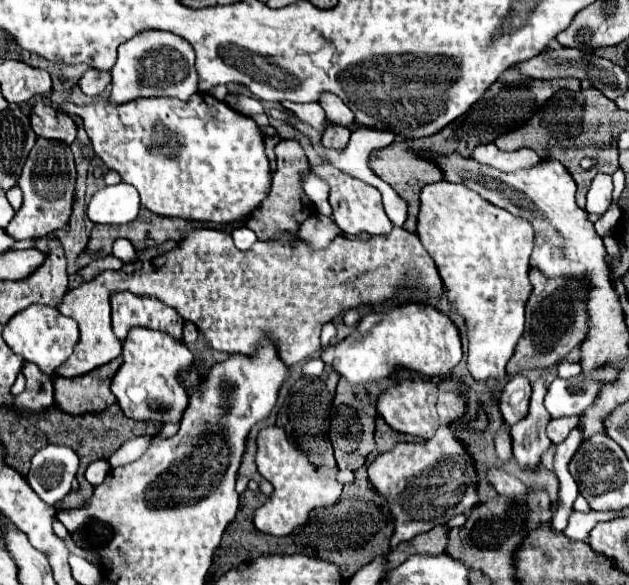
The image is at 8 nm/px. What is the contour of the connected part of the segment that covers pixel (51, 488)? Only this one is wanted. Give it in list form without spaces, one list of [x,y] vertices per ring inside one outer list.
[[[45,446],[33,460],[29,470],[29,486],[47,504],[55,506],[71,492],[71,482],[79,466],[77,454],[67,446]]]

